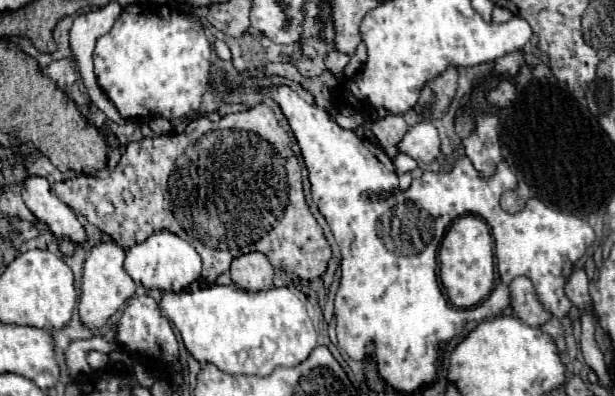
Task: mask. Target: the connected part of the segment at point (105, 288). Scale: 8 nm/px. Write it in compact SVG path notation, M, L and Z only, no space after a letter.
M99 242L91 248L85 270L83 270L83 284L81 284L81 300L79 300L79 316L89 328L103 326L129 298L135 296L137 284L123 268L125 248L117 242Z

